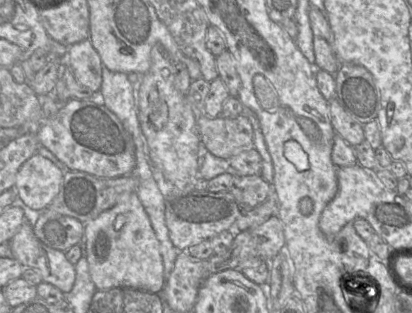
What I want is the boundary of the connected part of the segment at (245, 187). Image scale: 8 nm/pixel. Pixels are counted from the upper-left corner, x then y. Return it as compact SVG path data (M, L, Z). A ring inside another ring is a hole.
M234 175L229 191L235 197L242 211L250 211L269 197L273 187L260 175Z

